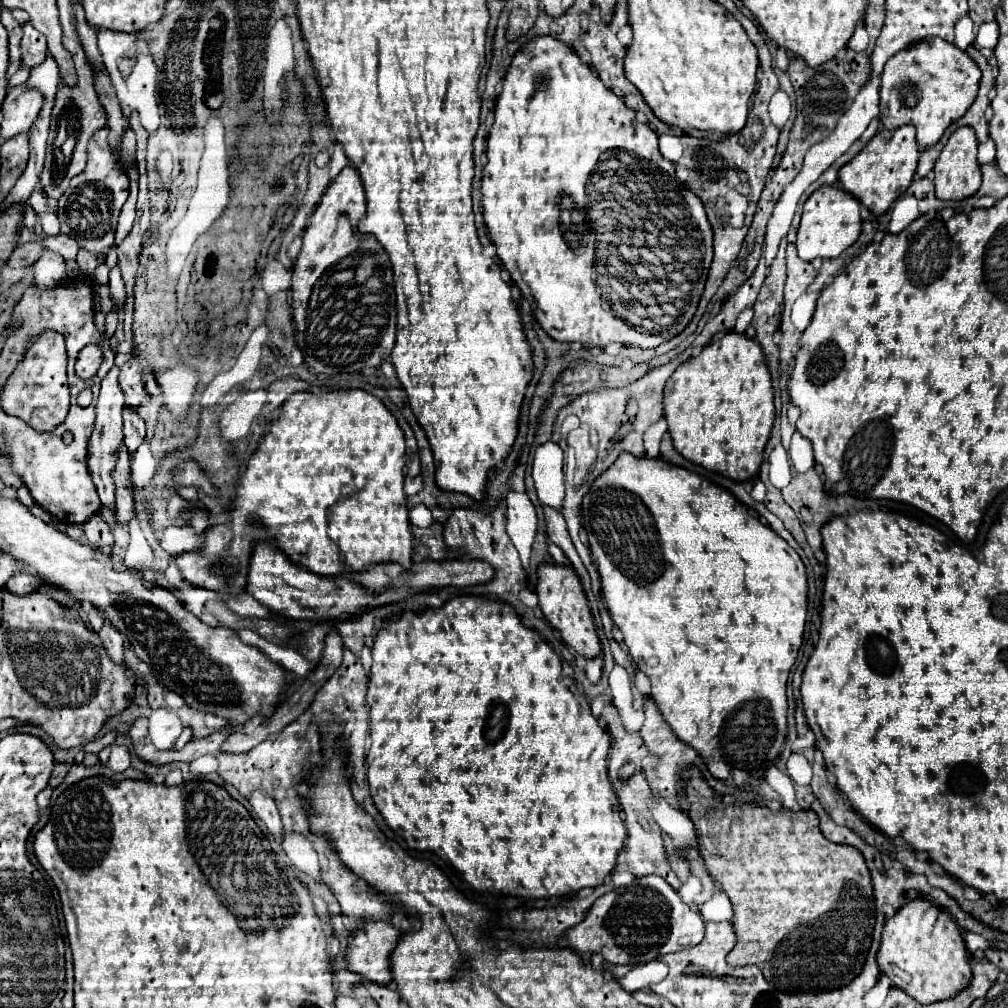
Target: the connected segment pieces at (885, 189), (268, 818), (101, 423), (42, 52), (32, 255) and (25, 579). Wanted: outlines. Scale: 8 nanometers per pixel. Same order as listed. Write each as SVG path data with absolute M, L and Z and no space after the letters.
M900 126L896 130L878 132L860 154L856 154L848 164L838 172L838 180L844 190L860 200L876 216L884 214L890 204L900 198L912 182L912 176L918 166L918 144L914 138L914 126Z
M254 792L250 796L250 804L252 804L254 812L258 814L258 818L266 824L268 832L276 838L276 842L282 842L282 838L284 838L282 822L280 822L280 814L278 814L278 808L276 808L274 800L264 792Z
M112 366L110 372L102 378L100 396L96 402L96 428L94 428L94 432L90 436L90 444L88 444L90 476L98 488L100 502L110 508L114 508L114 482L110 478L110 472L114 470L114 462L116 462L114 452L120 448L120 442L122 442L122 414L120 414L122 406L124 406L124 392L120 390L120 384L118 384L118 366Z
M22 24L22 42L20 42L20 52L22 52L22 62L32 68L44 62L46 56L46 38L30 24Z
M22 242L16 246L16 250L12 252L12 256L8 258L8 266L10 268L20 268L20 266L30 266L32 262L36 262L42 254L42 246L38 242Z
M18 572L18 574L14 574L8 580L6 586L8 586L8 590L12 594L26 594L26 592L36 590L40 584L42 584L42 580L36 574L32 574L32 572Z

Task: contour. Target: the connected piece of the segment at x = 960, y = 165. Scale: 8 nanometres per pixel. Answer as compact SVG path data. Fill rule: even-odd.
M962 126L952 136L948 138L948 144L944 146L940 158L936 160L934 166L934 184L936 184L936 196L940 200L962 200L978 192L982 184L982 174L980 174L980 164L976 160L976 136L970 126Z

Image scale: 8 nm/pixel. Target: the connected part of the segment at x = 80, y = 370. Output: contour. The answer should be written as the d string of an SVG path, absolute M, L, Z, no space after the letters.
M86 346L84 350L80 350L78 358L76 358L76 374L80 374L80 378L92 378L98 368L102 364L102 350L100 346Z

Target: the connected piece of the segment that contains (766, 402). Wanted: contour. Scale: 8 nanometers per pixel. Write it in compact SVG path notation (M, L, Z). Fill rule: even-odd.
M726 332L718 342L710 342L698 356L688 358L676 368L664 388L664 418L674 448L680 454L708 470L720 472L736 482L746 482L762 464L762 452L770 438L774 422L774 390L762 346L740 332Z

